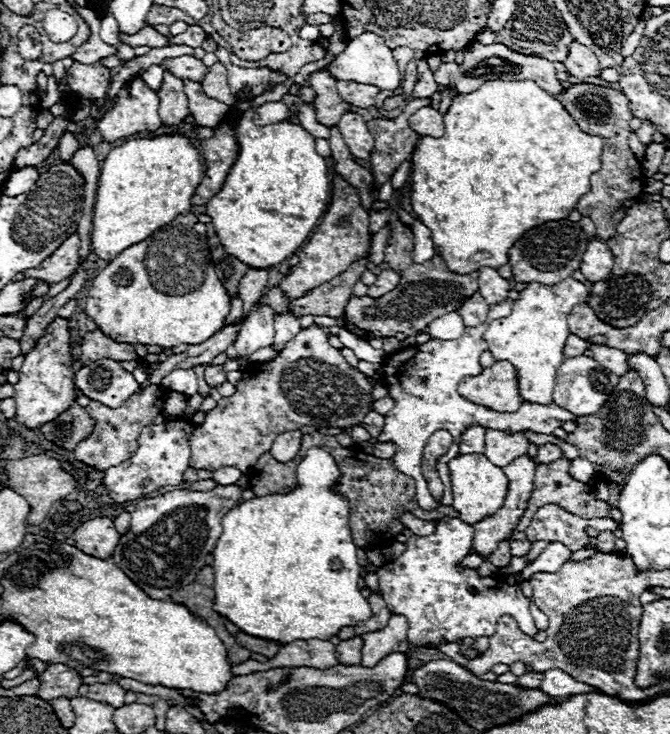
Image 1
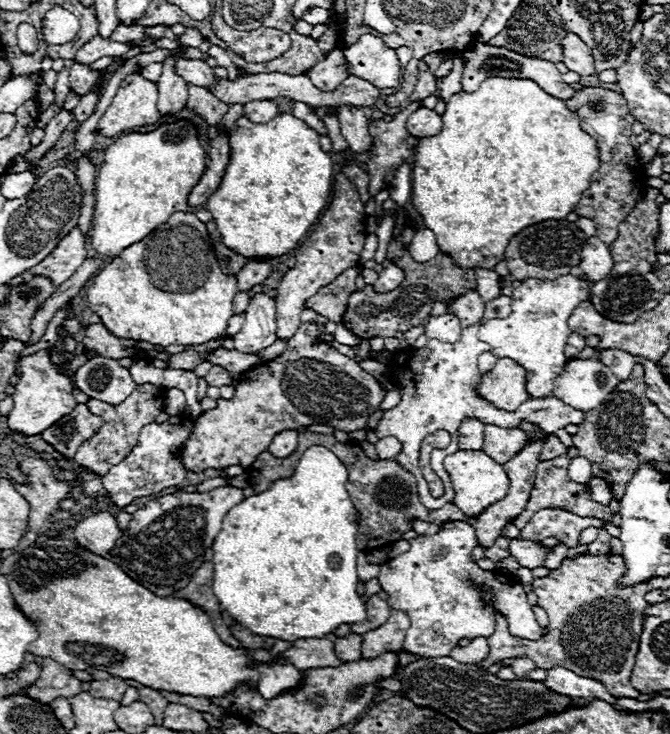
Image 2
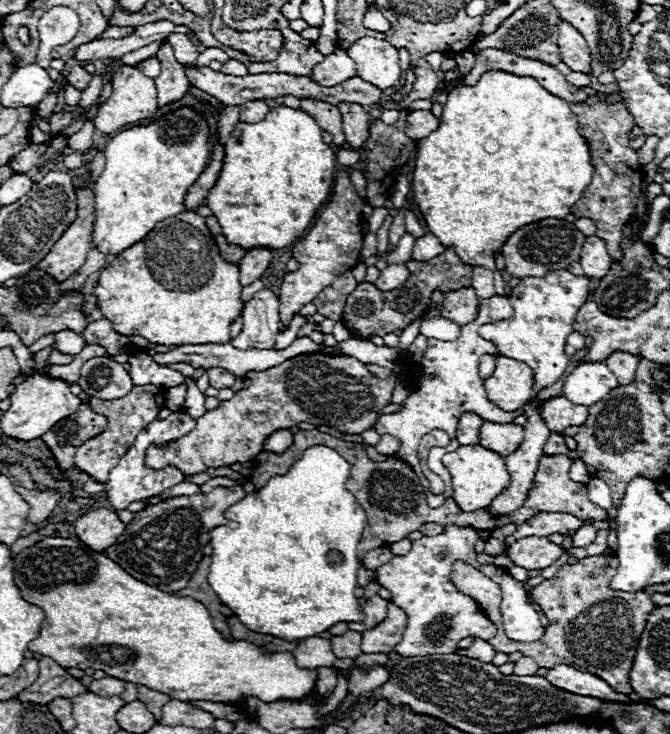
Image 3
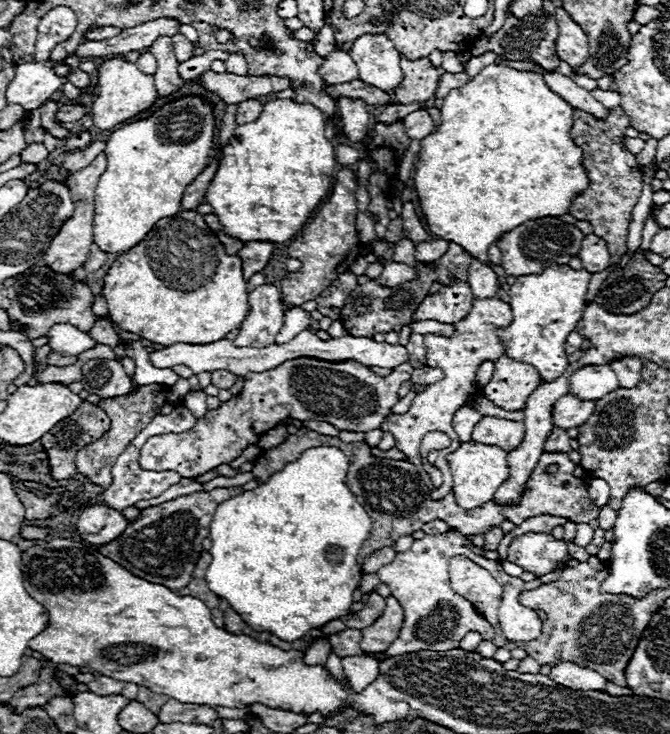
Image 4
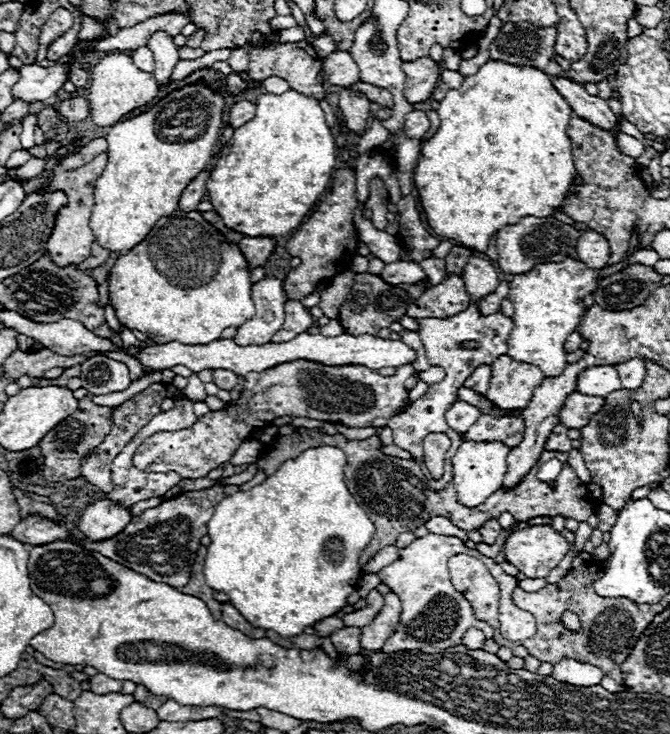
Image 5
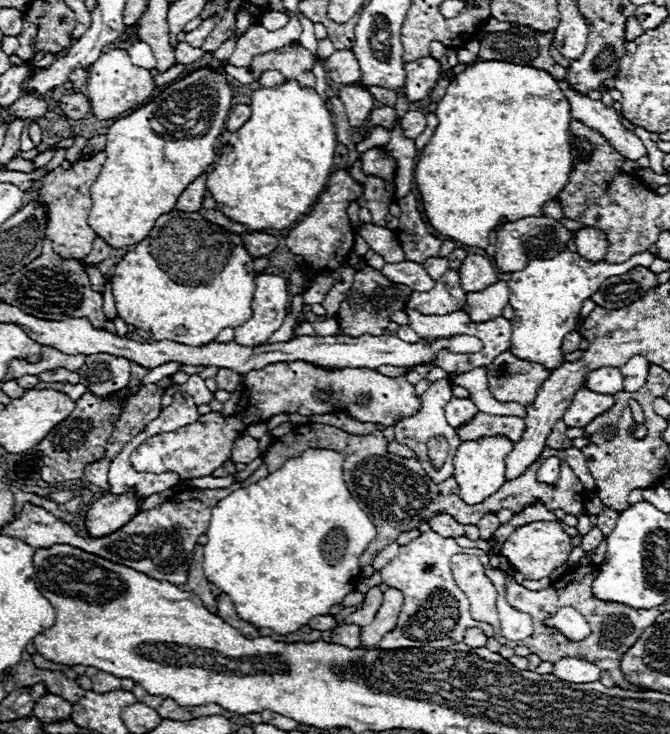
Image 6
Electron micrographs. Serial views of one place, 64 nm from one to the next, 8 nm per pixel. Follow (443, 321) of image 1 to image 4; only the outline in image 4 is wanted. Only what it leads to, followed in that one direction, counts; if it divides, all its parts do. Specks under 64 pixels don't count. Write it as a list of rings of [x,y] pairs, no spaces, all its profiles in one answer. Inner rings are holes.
[[[438,320],[412,322],[410,326],[414,328],[416,334],[438,334],[438,336],[452,336],[454,334],[454,326],[452,324],[444,324],[444,322],[438,322]]]

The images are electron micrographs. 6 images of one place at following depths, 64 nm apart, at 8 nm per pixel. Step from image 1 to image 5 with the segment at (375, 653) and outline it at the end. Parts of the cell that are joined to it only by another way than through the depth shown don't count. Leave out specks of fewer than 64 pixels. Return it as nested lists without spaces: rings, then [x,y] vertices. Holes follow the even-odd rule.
[[[394,592],[384,594],[384,608],[380,610],[380,616],[376,616],[376,620],[368,628],[362,628],[362,648],[368,652],[380,652],[384,642],[396,632],[400,614],[402,602],[398,600],[398,596]]]

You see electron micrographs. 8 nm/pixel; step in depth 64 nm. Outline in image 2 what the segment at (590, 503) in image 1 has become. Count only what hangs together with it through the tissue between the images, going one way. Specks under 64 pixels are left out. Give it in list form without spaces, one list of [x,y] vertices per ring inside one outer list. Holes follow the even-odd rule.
[[[558,456],[556,460],[546,460],[546,462],[538,464],[538,468],[536,468],[536,480],[534,480],[534,488],[530,492],[528,504],[526,504],[524,512],[514,520],[516,528],[524,528],[524,524],[528,524],[528,520],[532,518],[532,514],[538,512],[540,508],[564,508],[566,512],[574,512],[574,514],[578,514],[582,518],[594,516],[594,518],[608,520],[608,522],[612,520],[612,510],[608,506],[592,500],[592,492],[590,492],[588,484],[578,484],[578,482],[572,482],[568,478],[568,474],[566,474],[568,464],[570,464],[570,458],[566,458],[566,456]]]

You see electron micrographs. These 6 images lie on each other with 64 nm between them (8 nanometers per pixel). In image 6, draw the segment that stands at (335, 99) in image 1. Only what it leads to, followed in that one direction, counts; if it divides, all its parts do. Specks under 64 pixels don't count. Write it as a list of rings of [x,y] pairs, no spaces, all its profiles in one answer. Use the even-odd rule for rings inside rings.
[[[336,50],[324,62],[330,82],[334,84],[356,84],[360,82],[360,66],[352,50]]]

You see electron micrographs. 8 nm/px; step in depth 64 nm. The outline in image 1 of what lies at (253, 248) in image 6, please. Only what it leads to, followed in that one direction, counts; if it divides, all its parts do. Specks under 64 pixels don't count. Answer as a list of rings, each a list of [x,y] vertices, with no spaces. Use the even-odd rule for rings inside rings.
[[[250,268],[246,272],[244,280],[240,280],[240,286],[238,286],[238,296],[242,300],[244,312],[248,312],[260,300],[266,286],[268,286],[268,272],[266,270]]]

